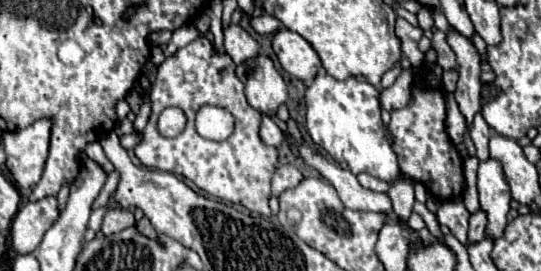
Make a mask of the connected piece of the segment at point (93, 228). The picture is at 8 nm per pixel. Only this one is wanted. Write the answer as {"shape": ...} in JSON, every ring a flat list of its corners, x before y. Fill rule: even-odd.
{"shape":[[98,208,98,210,94,210,92,212,92,216,90,216,90,224,88,224,88,228,85,232,85,240,90,241,100,232,100,226,102,226,102,218,104,218,104,214,106,214,106,210,108,208]]}

